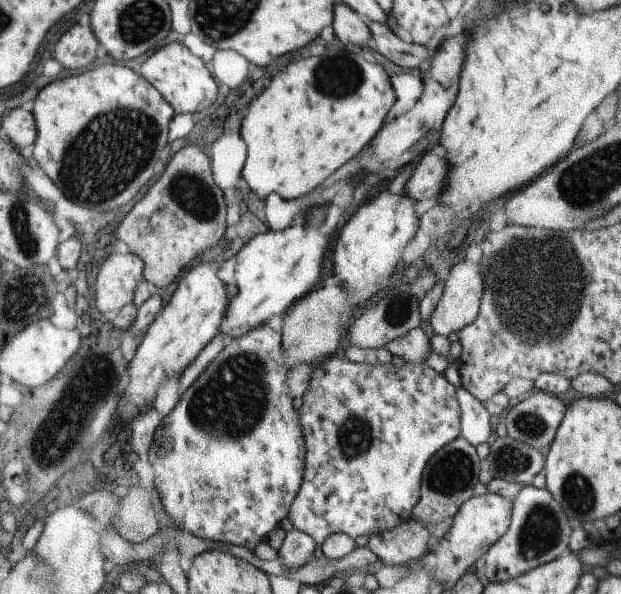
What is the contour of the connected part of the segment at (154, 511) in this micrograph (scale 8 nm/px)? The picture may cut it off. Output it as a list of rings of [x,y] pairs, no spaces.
[[[137,483],[129,490],[129,494],[120,502],[116,516],[122,525],[120,533],[135,544],[140,542],[140,531],[146,535],[154,535],[160,527],[160,514],[166,509],[157,505],[154,507],[150,491]]]

